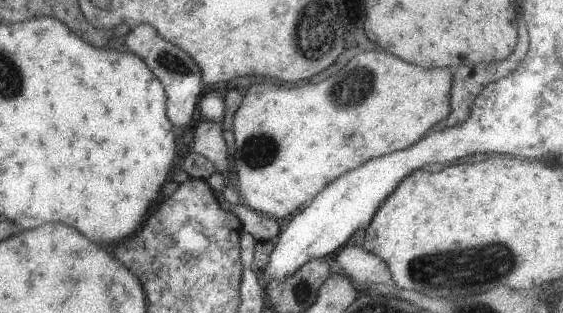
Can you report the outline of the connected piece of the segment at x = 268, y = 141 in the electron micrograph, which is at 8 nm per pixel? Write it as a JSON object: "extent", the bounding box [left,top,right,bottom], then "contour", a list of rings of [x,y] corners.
{"extent":[232,50,451,219],"contour":[[[370,50],[360,52],[336,74],[318,84],[274,88],[274,84],[260,82],[250,86],[233,114],[236,151],[232,156],[238,178],[238,196],[253,211],[275,219],[288,218],[298,206],[310,202],[341,174],[373,158],[408,148],[420,140],[432,125],[448,116],[451,82],[446,68],[424,70],[386,52]]]}

